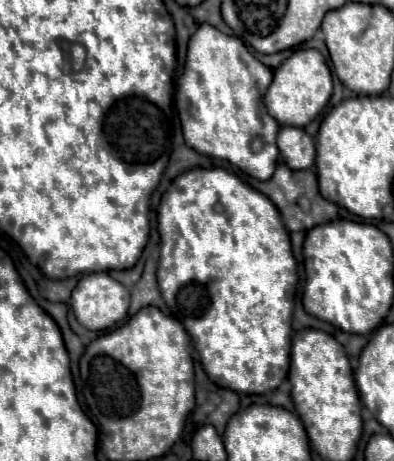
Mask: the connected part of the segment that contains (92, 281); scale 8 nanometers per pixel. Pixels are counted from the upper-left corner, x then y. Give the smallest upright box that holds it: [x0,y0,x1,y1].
[70,273,130,331]

